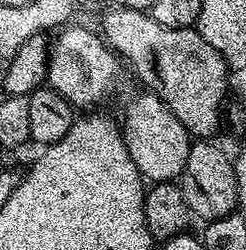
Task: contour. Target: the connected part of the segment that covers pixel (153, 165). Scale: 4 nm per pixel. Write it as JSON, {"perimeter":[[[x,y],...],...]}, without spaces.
{"perimeter":[[[142,94],[146,95],[136,96],[127,105],[126,116],[121,116],[122,140],[128,145],[128,153],[143,180],[151,184],[177,180],[184,169],[184,161],[188,159],[192,136],[186,132],[184,125],[180,125],[180,121],[176,121],[176,113],[172,113],[158,95]]]}

